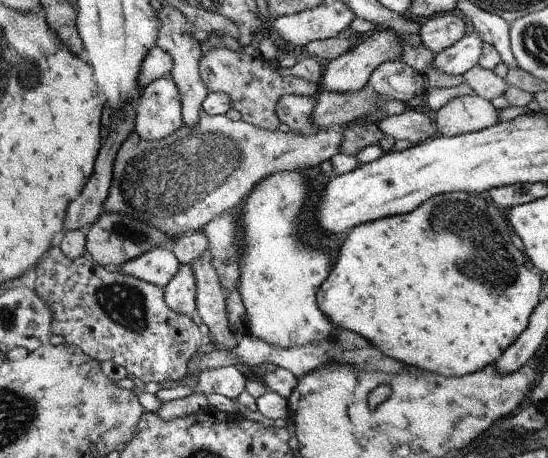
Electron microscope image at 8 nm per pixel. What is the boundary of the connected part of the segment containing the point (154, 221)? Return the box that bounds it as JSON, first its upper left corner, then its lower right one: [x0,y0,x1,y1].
[103,109,344,239]

